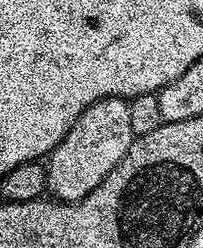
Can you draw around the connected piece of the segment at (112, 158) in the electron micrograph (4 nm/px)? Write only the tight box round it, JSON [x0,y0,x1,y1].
[44,99,136,203]

